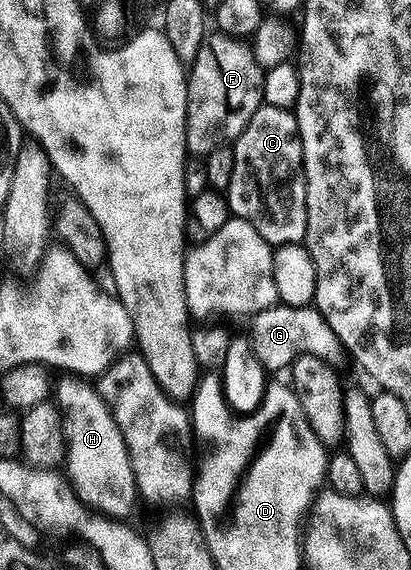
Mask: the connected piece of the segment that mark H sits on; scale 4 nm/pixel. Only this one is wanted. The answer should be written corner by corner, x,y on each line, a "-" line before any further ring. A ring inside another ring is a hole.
66,374
63,380
56,384
56,403
62,414
62,428
66,431
66,458
64,472
78,499
93,511
111,518
126,518
126,515
134,508
134,500
139,499
138,487
134,484
134,471
130,465
130,455
126,449
124,438
114,421
114,413
110,405
105,404
98,395
97,387
90,388
85,379
75,378

